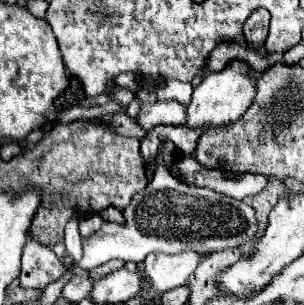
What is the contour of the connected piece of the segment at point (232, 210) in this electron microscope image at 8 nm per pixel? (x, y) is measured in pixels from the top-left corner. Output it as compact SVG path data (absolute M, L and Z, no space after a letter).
M159 162L149 180L147 188L131 198L131 204L123 210L125 224L103 222L101 230L83 238L83 256L75 262L67 252L61 258L61 264L105 264L113 258L123 262L141 264L149 252L179 254L185 250L197 254L211 254L225 248L237 248L243 240L251 238L257 230L255 210L241 200L231 200L209 188L189 186L173 178L167 168Z

